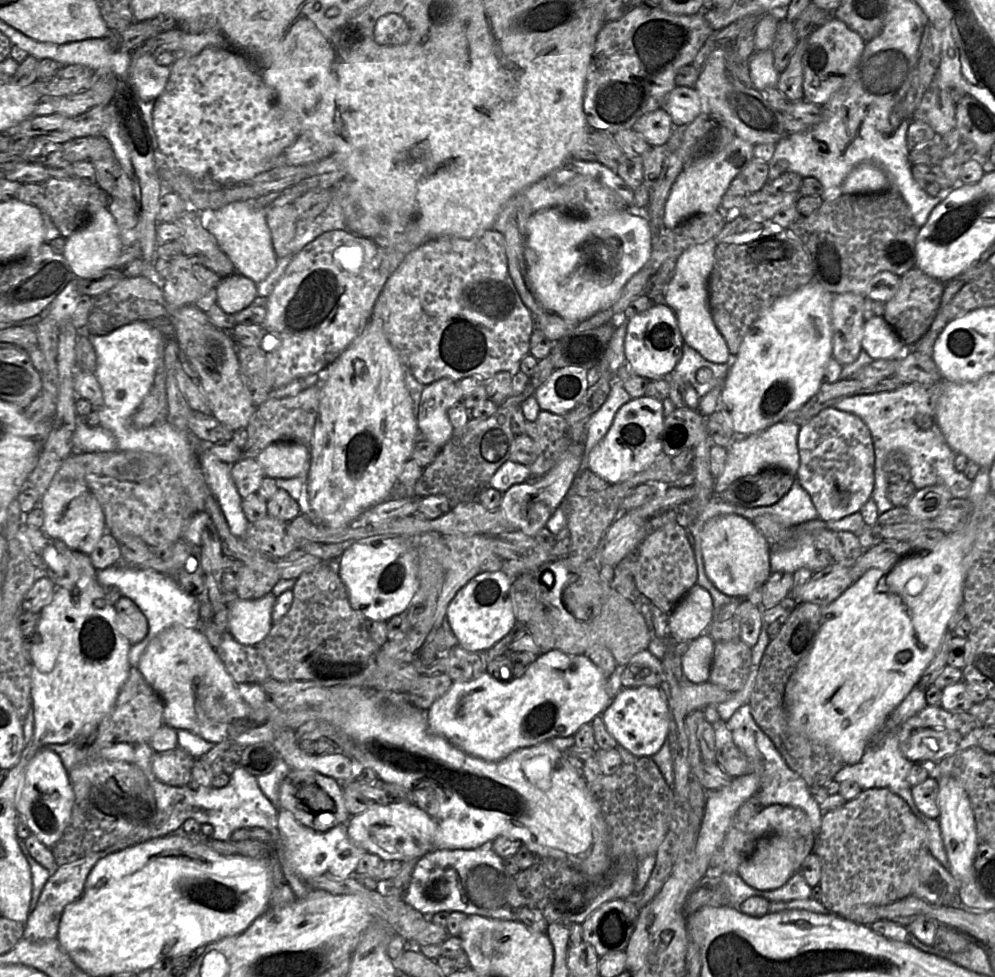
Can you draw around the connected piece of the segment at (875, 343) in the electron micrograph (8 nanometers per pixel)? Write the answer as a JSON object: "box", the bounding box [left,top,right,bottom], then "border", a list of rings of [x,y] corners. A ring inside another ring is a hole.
{"box":[864,317,906,360],"border":[[[873,317],[865,322],[864,349],[874,360],[900,359],[906,344],[883,317]]]}

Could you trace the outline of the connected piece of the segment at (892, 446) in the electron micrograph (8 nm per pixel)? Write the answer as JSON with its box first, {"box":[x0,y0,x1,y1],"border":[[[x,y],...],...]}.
{"box":[834,382,973,514],"border":[[[918,382],[906,384],[897,390],[882,391],[872,394],[849,396],[839,400],[834,407],[860,417],[869,428],[875,451],[875,484],[871,499],[876,503],[881,514],[892,509],[894,505],[887,496],[889,484],[884,465],[892,450],[903,451],[910,459],[911,482],[917,489],[932,485],[942,485],[949,489],[953,498],[967,498],[973,481],[955,467],[957,453],[950,447],[936,420],[937,385],[922,385]]]}

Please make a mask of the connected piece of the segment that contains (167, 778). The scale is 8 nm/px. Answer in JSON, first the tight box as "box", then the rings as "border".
{"box":[151,747,195,786],"border":[[[180,747],[154,752],[151,766],[155,777],[171,786],[185,786],[192,782],[191,771],[195,758]]]}

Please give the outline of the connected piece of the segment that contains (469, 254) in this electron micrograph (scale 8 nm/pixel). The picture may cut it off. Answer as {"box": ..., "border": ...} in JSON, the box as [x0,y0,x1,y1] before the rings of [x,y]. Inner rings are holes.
{"box":[371,229,535,384],"border":[[[493,229],[482,231],[469,239],[436,238],[409,252],[385,282],[371,316],[382,320],[383,331],[388,342],[399,353],[406,369],[422,384],[429,384],[443,378],[459,382],[469,376],[487,381],[500,371],[510,371],[513,376],[519,371],[520,361],[529,353],[530,338],[535,329],[534,316],[523,303],[508,270],[505,238],[500,231]]]}

